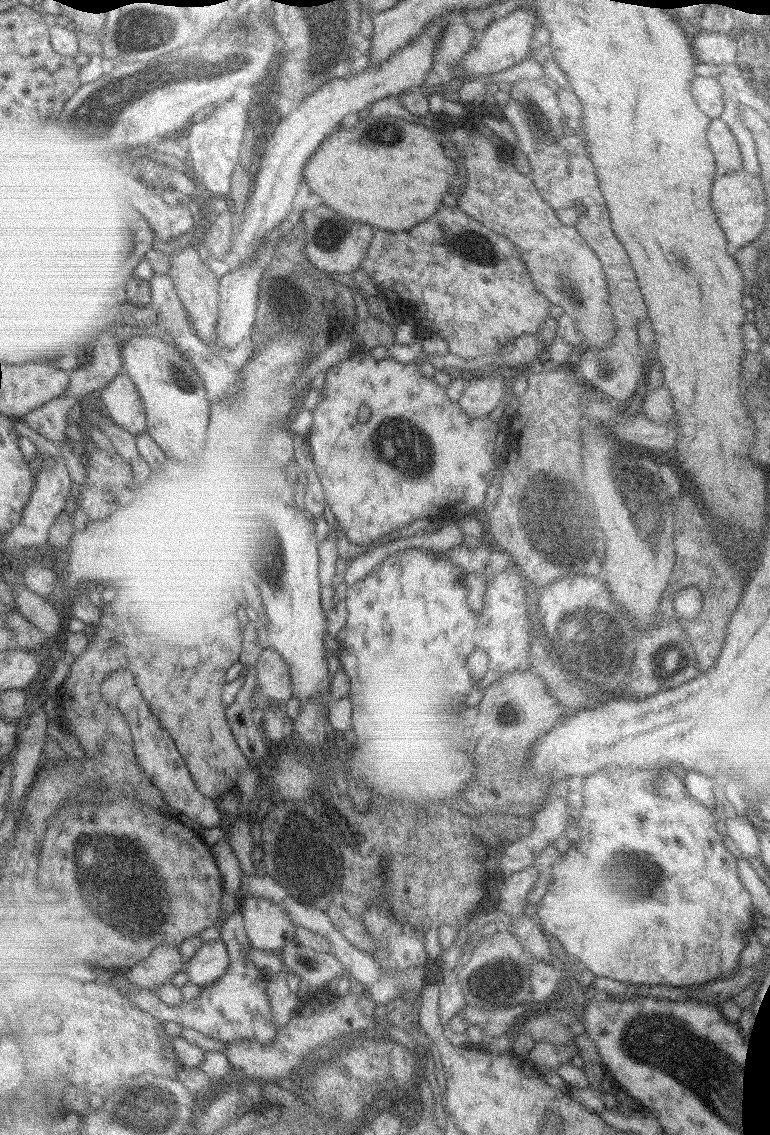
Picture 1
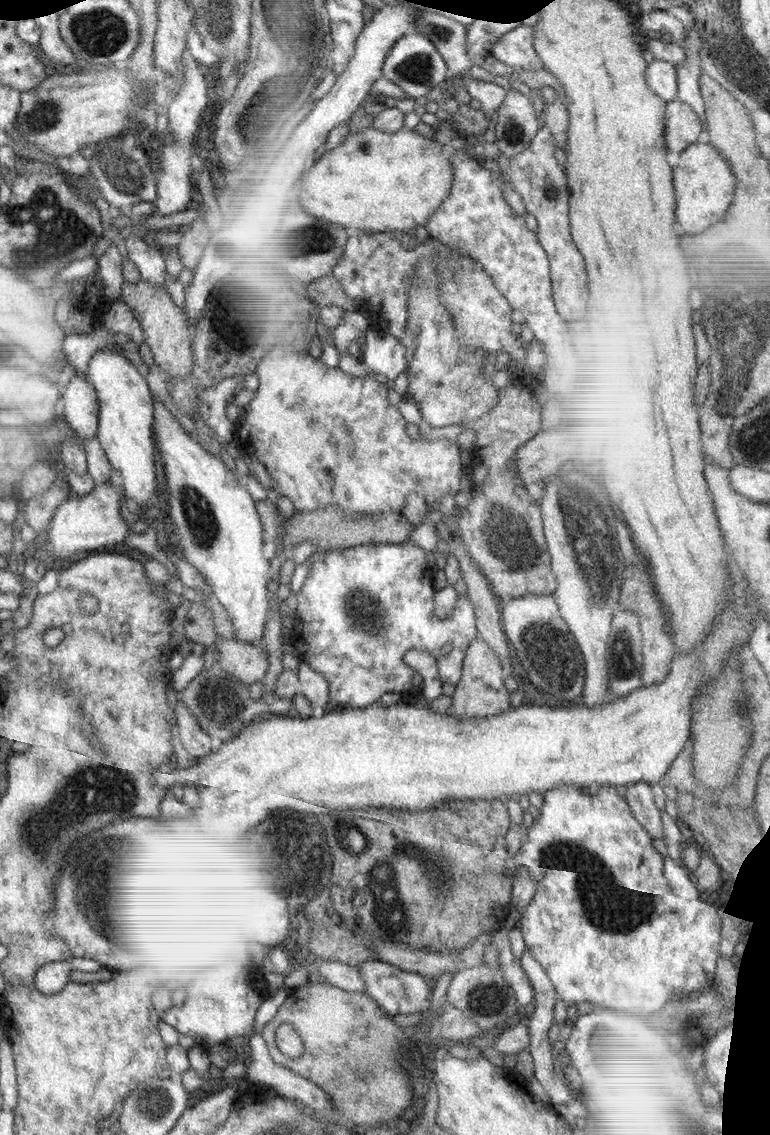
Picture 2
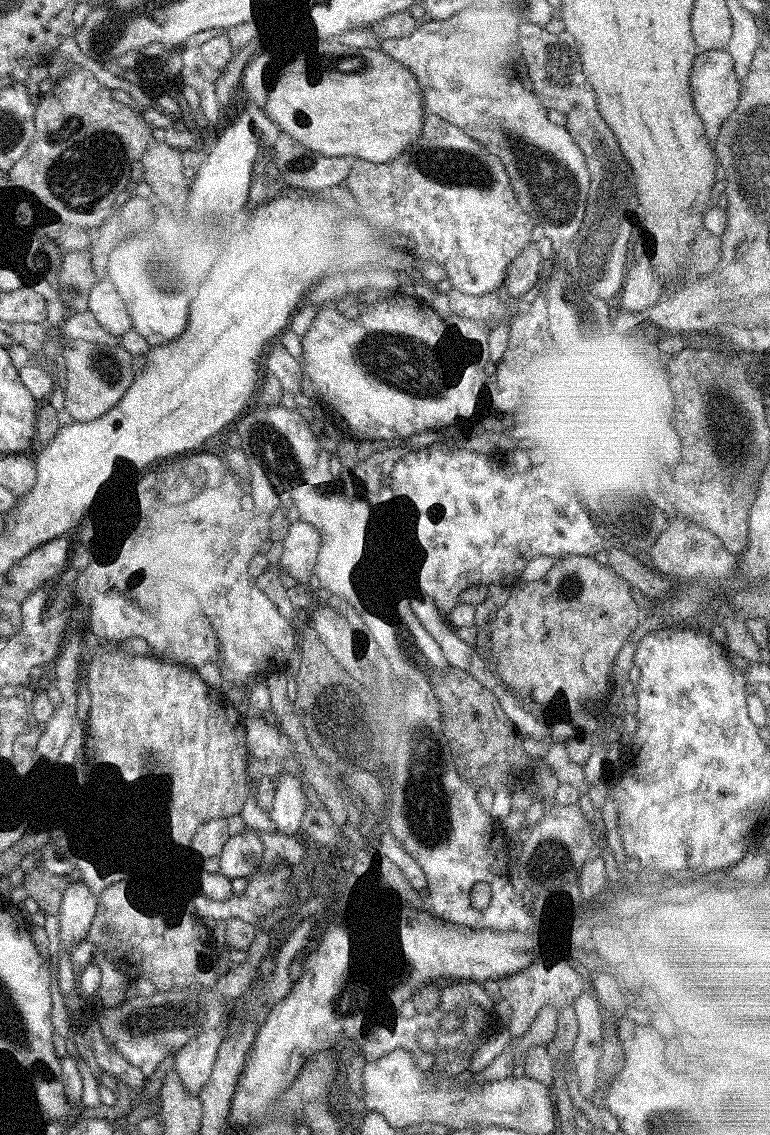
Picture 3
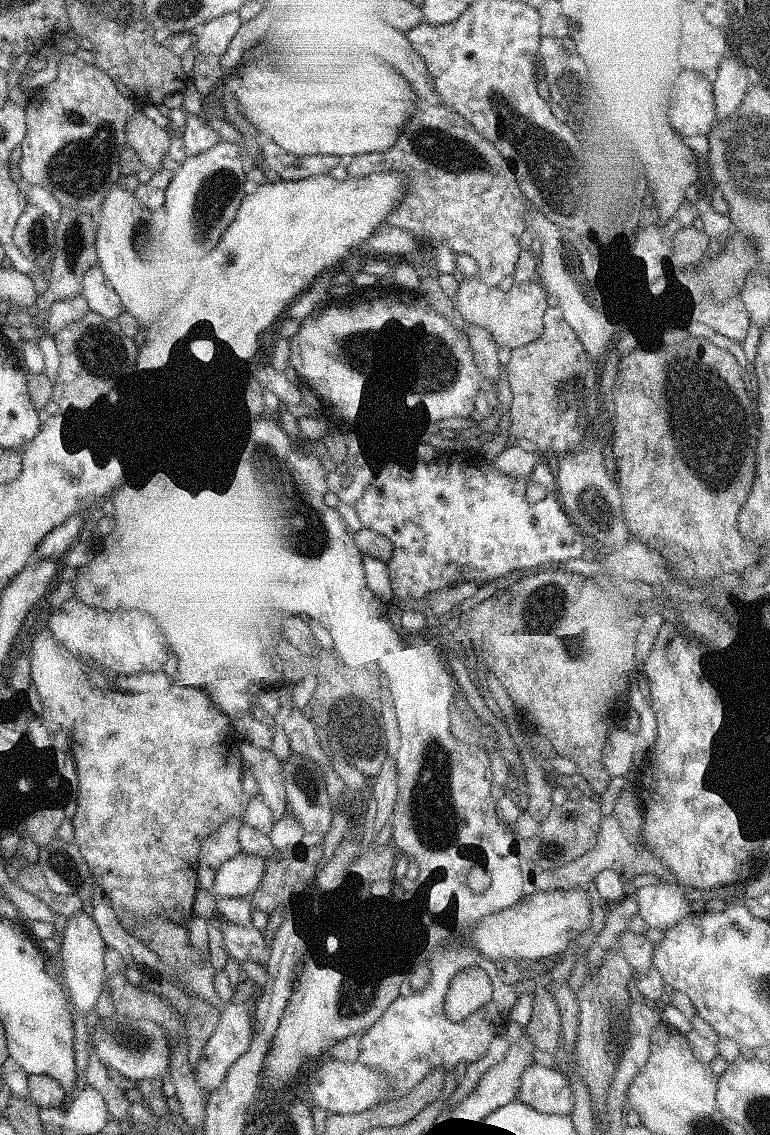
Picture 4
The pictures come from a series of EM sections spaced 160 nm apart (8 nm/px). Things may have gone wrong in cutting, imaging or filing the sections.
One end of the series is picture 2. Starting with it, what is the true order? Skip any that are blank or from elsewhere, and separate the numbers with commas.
2, 1, 3, 4

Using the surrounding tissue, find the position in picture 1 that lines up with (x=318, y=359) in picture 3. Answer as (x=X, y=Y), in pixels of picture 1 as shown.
(x=325, y=461)

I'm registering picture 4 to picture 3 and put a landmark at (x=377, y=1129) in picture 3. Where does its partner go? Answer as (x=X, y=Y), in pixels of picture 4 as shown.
(x=378, y=1124)

